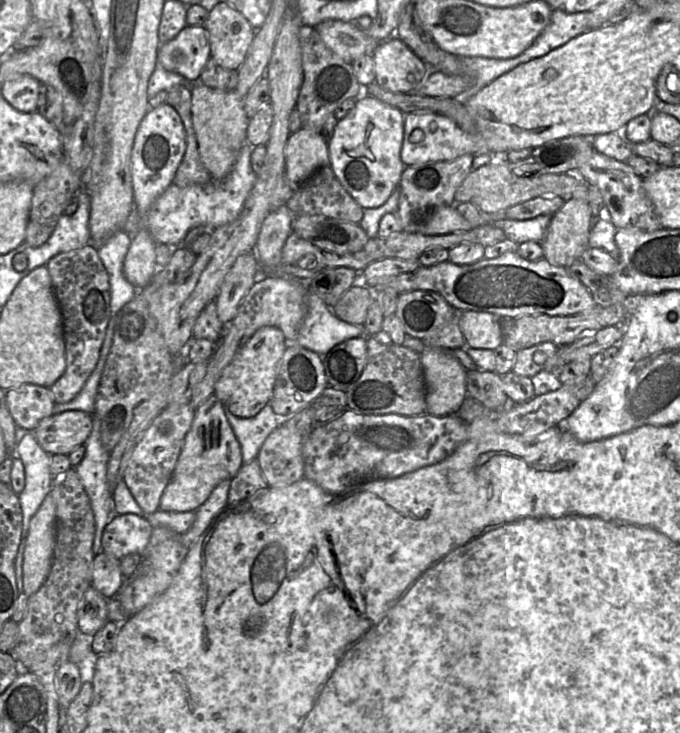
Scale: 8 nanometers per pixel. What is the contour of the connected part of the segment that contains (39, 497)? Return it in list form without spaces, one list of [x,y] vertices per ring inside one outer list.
[[[32,432],[26,434],[16,445],[16,456],[22,461],[25,471],[25,487],[18,495],[22,510],[22,532],[15,559],[15,576],[19,593],[23,591],[23,554],[31,518],[39,509],[46,495],[51,491],[51,455],[38,444]]]

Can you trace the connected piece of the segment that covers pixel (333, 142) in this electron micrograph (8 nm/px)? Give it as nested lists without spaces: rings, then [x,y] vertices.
[[[369,95],[356,100],[355,107],[341,119],[328,143],[330,166],[344,189],[362,208],[377,208],[383,205],[392,192],[399,187],[405,169],[400,152],[404,137],[404,113]]]

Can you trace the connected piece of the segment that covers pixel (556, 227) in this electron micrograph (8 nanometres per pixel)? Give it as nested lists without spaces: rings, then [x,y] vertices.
[[[571,197],[552,215],[542,241],[544,258],[556,266],[569,266],[589,247],[592,214],[587,199]]]

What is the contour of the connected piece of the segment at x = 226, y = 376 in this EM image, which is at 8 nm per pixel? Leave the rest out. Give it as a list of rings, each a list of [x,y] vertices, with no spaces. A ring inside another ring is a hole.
[[[265,326],[257,330],[223,370],[213,395],[234,416],[254,417],[270,402],[278,367],[288,344],[283,332],[277,327]]]

